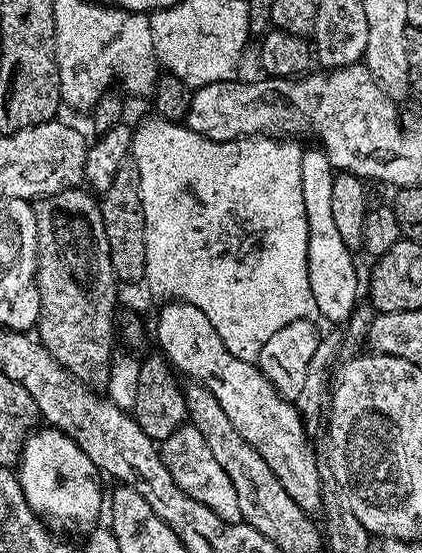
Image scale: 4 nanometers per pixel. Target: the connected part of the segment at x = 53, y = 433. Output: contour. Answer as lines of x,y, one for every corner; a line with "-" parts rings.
42,427
31,432
22,448
16,476
20,483
26,484
30,501
34,501
34,505
38,505
42,513
58,517
58,521
97,522
100,517
98,512
101,509
103,512
104,493
102,497
102,485
98,482
100,470
72,438
58,429

